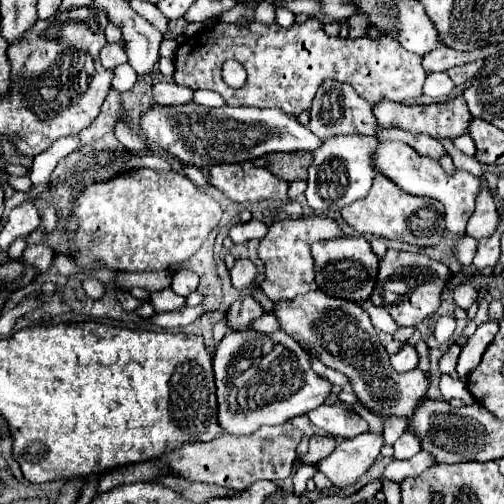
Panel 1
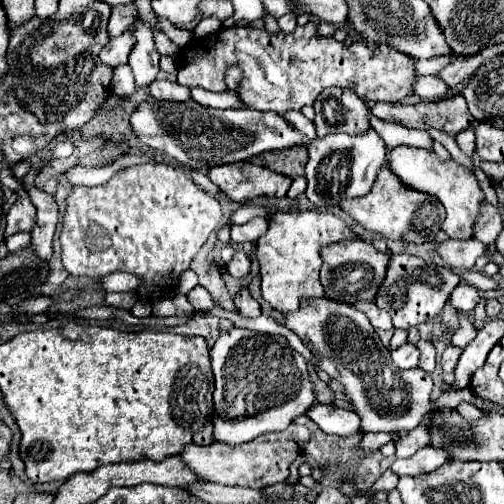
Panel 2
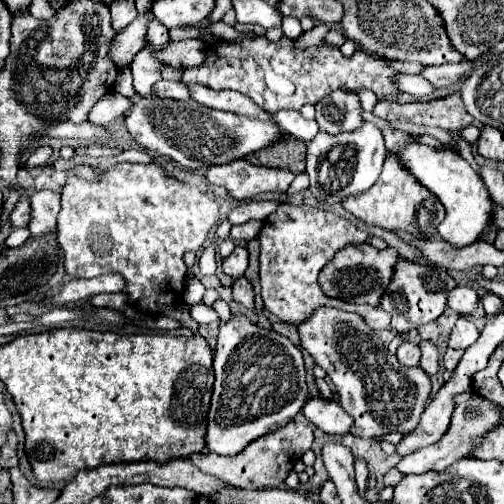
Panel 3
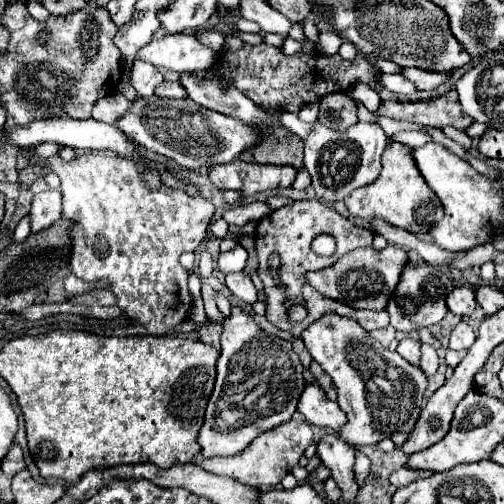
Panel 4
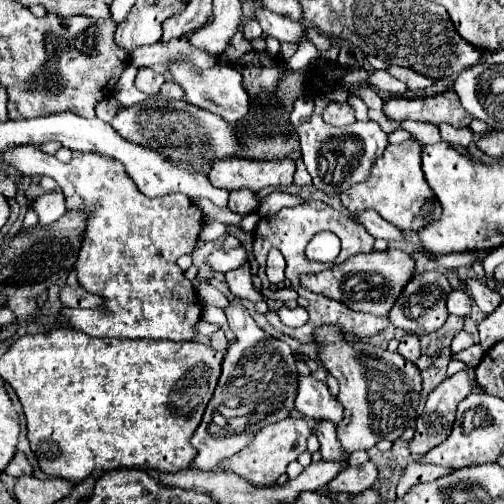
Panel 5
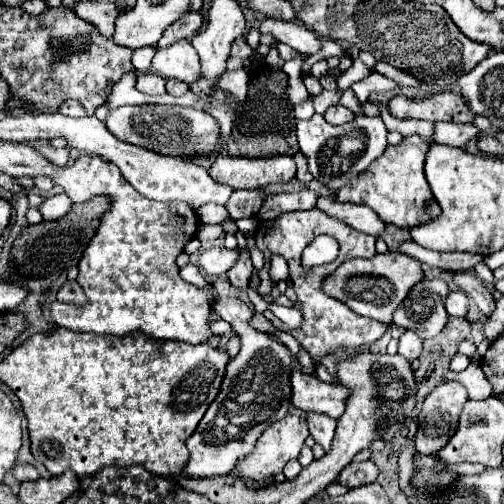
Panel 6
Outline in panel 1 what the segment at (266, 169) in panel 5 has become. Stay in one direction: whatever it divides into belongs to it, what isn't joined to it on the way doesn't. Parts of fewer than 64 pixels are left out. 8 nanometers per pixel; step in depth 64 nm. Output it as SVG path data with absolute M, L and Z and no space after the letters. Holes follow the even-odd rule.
M252 162L212 166L210 184L234 202L254 202L262 198L286 200L290 186L288 182L272 176L272 172L266 168L258 168Z

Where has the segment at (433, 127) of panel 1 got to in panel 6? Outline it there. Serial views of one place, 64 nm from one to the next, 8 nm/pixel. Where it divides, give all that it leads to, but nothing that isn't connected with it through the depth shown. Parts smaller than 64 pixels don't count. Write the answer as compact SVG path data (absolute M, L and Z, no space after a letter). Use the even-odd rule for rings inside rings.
M450 90L442 94L432 94L420 100L394 96L388 104L388 110L394 118L416 118L416 120L428 120L428 122L448 120L458 124L472 124L476 116L470 110L470 106L464 102L464 98L458 92L450 92Z

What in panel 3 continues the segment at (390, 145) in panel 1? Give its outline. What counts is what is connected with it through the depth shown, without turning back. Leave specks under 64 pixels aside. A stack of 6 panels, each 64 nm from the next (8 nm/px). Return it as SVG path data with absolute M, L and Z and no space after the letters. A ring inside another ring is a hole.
M408 144L398 152L404 166L414 172L414 176L432 192L438 196L442 206L446 208L446 218L438 226L438 234L444 242L456 248L464 248L480 240L480 236L486 230L486 218L494 218L494 202L492 196L480 178L480 174L456 152L450 152L448 148L436 150L432 146L422 144Z

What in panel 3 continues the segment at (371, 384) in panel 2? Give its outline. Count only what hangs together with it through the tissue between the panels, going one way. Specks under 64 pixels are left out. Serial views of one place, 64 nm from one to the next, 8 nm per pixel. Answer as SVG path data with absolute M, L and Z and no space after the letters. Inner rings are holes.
M318 308L310 320L300 324L298 334L304 350L332 378L340 406L354 418L352 436L380 438L392 432L410 434L416 428L430 396L430 378L422 368L400 364L360 316L334 308Z

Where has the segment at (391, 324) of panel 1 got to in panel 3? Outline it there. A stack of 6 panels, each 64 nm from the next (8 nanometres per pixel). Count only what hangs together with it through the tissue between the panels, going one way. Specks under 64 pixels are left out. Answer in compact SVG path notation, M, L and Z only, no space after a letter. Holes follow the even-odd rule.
M280 204L274 214L270 214L264 220L264 226L258 234L260 242L260 284L262 284L262 298L264 306L270 314L280 318L284 324L290 326L300 326L302 322L308 320L318 308L330 306L346 312L356 312L364 318L364 322L372 330L382 330L390 326L390 316L382 308L372 308L372 306L358 306L358 304L348 304L342 300L332 300L328 298L318 282L316 276L318 272L334 258L334 254L350 244L364 244L368 242L370 234L358 230L356 226L350 224L350 220L322 210L318 206L310 204Z

